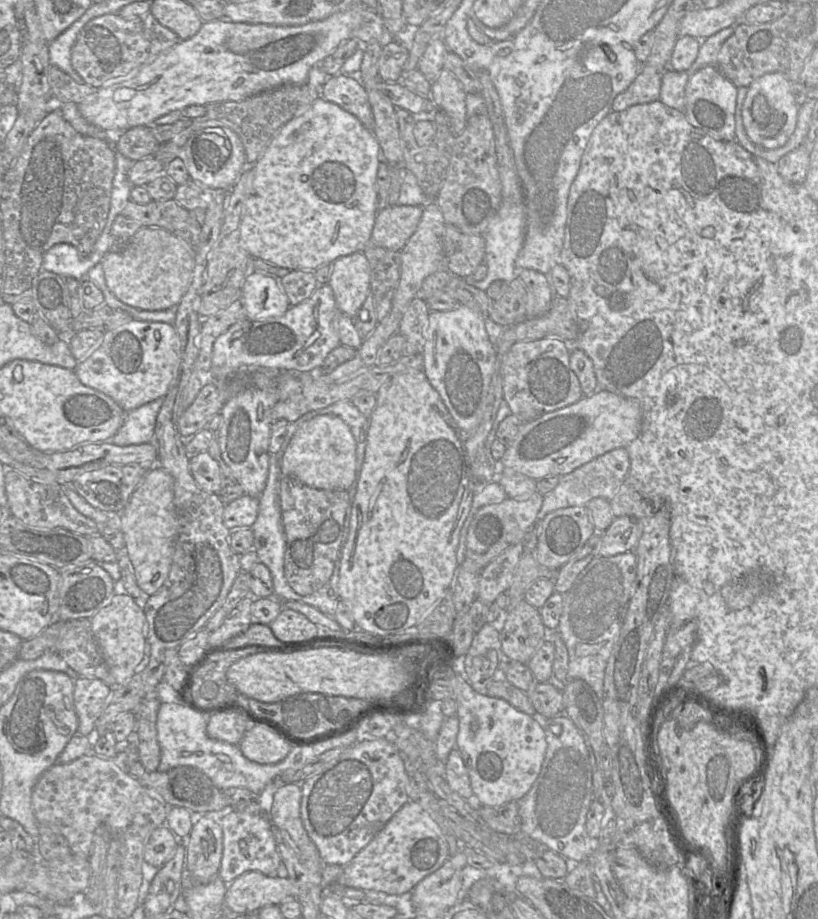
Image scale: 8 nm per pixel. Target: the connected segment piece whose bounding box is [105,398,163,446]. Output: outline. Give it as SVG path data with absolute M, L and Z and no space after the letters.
M157 398L126 414L123 425L117 433L105 442L117 446L144 444L154 436L157 414L163 404L163 398Z

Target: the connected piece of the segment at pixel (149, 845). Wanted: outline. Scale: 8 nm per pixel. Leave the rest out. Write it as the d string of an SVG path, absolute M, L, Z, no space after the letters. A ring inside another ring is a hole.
M162 825L151 833L144 848L144 860L154 867L161 868L173 857L177 846L174 833L167 825Z

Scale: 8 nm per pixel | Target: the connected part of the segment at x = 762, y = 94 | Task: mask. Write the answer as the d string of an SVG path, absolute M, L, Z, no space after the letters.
M779 72L767 73L748 87L741 115L745 132L757 146L775 149L786 144L797 123L798 106L792 93L791 82Z

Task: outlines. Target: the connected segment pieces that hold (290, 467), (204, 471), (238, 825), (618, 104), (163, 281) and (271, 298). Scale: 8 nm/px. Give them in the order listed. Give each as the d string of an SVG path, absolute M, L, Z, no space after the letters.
M333 414L317 416L293 435L281 459L283 476L292 477L316 489L348 491L355 480L356 441L349 426Z
M208 452L189 458L189 469L202 490L218 494L225 487L219 464Z
M256 803L242 810L227 810L220 820L223 831L223 853L218 876L232 883L245 872L257 871L269 877L286 877L286 868L279 854L269 815Z
M641 66L633 82L613 101L612 111L623 111L637 104L658 101L662 78L668 68Z
M159 227L139 229L119 251L108 252L100 262L106 284L123 303L146 311L176 307L188 290L195 265L195 249Z
M255 271L246 275L240 300L251 321L282 316L291 306L279 281Z

